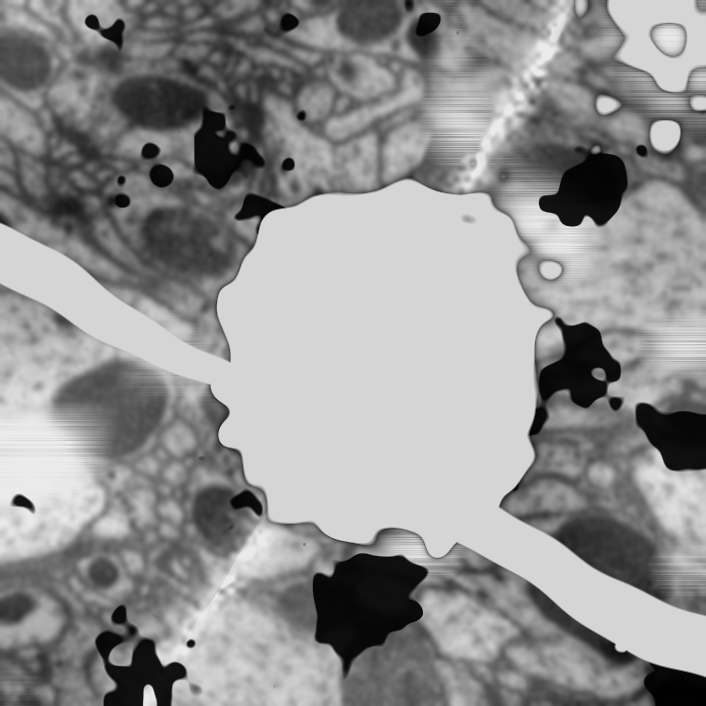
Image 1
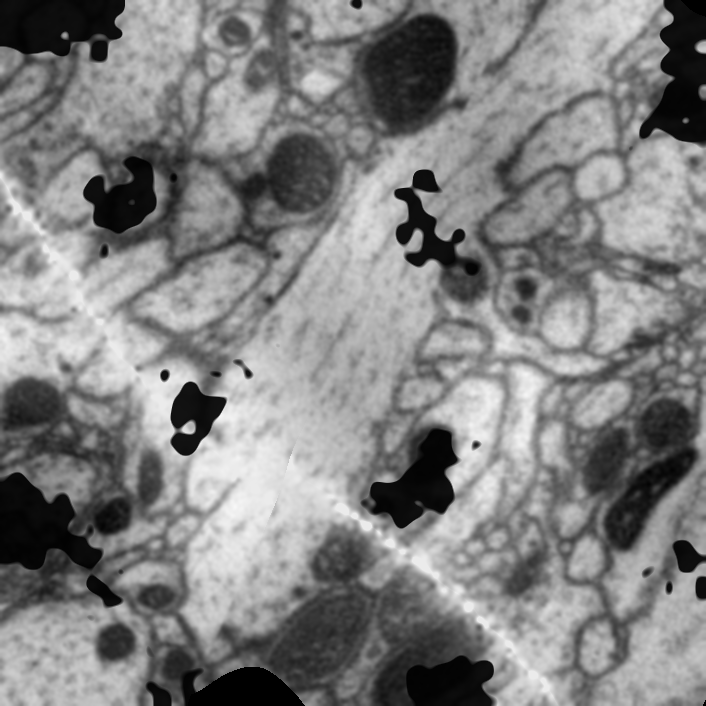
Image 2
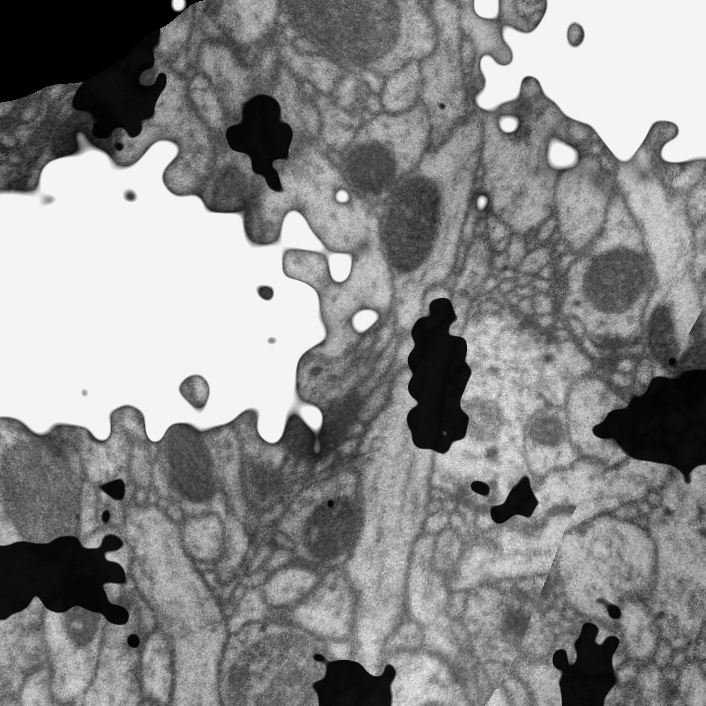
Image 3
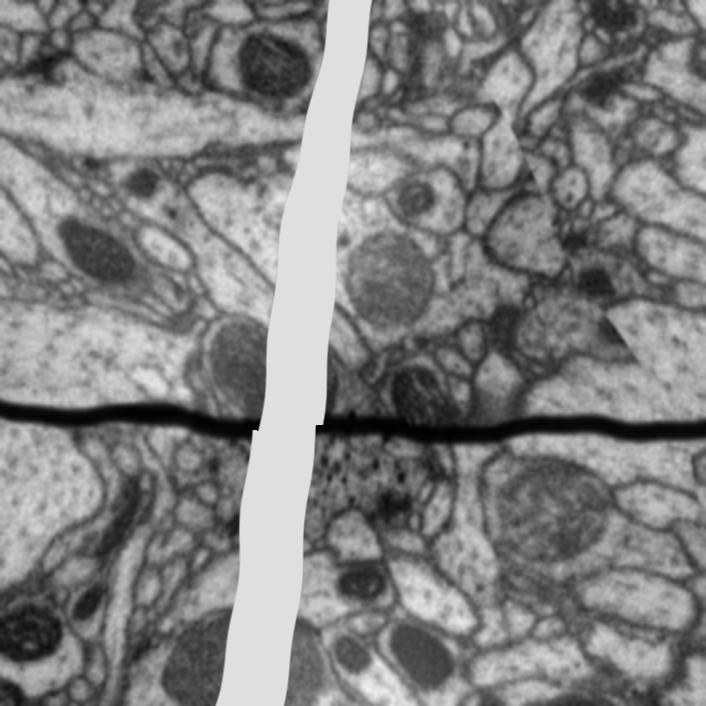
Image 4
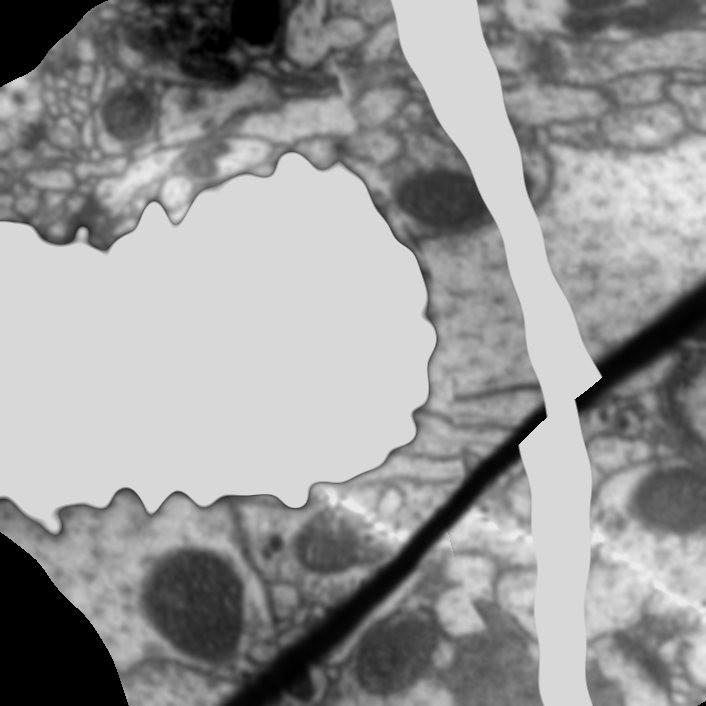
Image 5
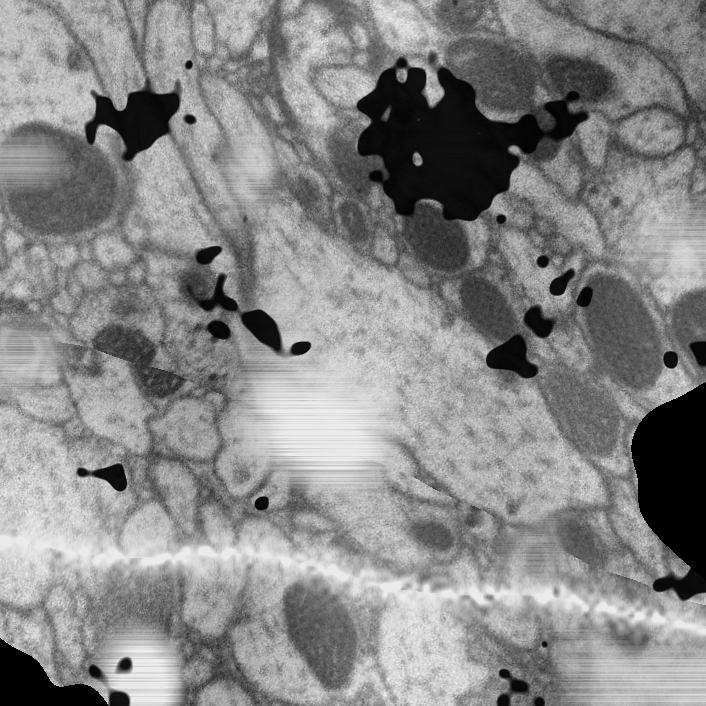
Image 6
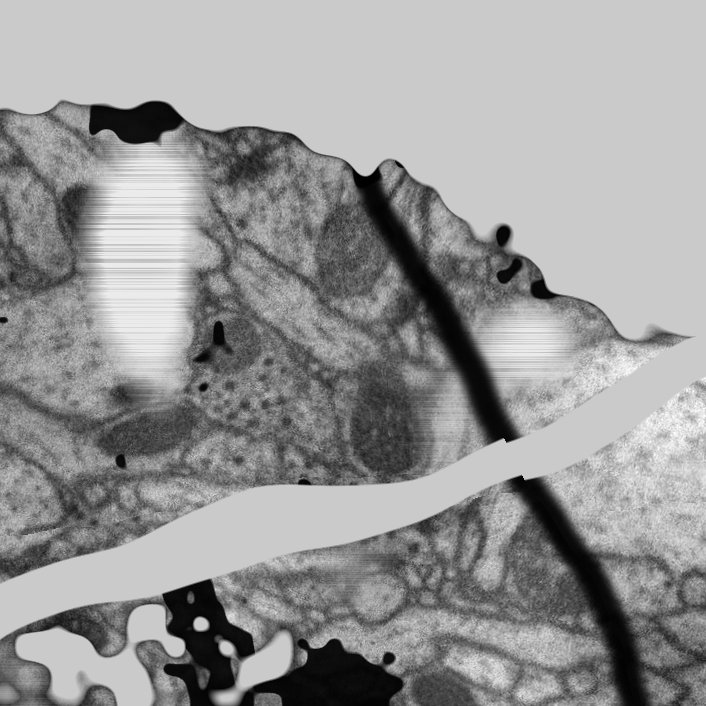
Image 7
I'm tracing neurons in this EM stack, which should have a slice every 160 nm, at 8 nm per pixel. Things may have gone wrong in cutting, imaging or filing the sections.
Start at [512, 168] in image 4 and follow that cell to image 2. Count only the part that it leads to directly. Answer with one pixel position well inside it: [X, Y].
[597, 648]

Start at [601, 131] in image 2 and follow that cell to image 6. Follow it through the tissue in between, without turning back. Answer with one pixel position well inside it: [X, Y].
[170, 61]

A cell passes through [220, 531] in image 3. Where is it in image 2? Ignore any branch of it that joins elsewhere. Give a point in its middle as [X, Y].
[210, 212]

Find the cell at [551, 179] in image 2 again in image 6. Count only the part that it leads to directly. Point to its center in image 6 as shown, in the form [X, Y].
[249, 139]

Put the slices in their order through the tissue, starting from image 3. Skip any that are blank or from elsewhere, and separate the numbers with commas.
3, 7, 4, 5, 1, 6, 2

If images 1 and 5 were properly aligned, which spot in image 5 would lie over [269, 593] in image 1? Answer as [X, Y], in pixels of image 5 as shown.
[351, 664]

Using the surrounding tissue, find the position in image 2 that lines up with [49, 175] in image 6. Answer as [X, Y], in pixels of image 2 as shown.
[405, 77]

